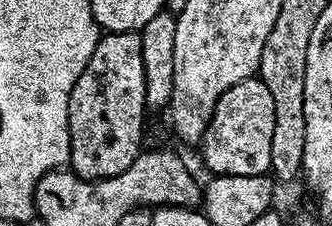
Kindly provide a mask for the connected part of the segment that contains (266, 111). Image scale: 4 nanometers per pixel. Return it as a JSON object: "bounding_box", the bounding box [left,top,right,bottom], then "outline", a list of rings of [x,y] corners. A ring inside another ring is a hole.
{"bounding_box":[201,78,273,176],"outline":[[[258,78],[229,86],[217,102],[201,141],[208,173],[216,176],[266,176],[271,172],[273,154],[273,94]]]}

